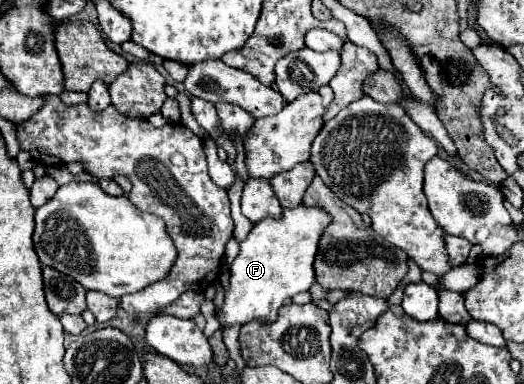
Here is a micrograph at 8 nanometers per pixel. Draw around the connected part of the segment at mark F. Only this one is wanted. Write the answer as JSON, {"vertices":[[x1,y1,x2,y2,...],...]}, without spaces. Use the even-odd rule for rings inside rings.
{"vertices":[[299,207,283,209,281,219,263,219,253,225,247,239,241,243,241,251,231,265,231,283,225,295,225,303,217,309,221,325,245,325,249,321,275,321,277,309,291,301,293,295,309,291,315,283,313,261,319,249,319,239,325,227,331,223,331,215,323,207]]}

